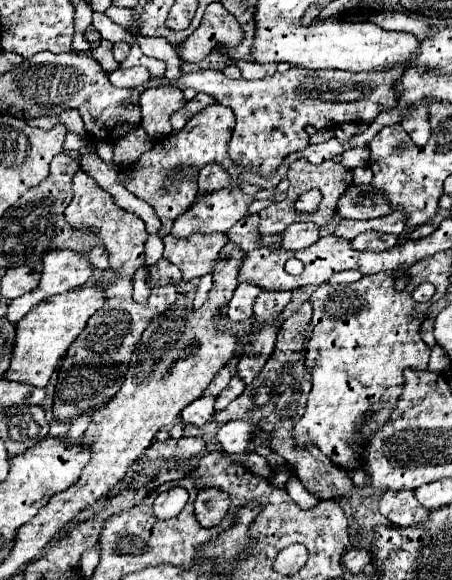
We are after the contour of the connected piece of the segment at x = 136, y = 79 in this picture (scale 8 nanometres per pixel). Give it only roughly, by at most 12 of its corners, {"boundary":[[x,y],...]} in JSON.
{"boundary":[[144,66],[116,68],[110,82],[136,88],[150,80]]}

